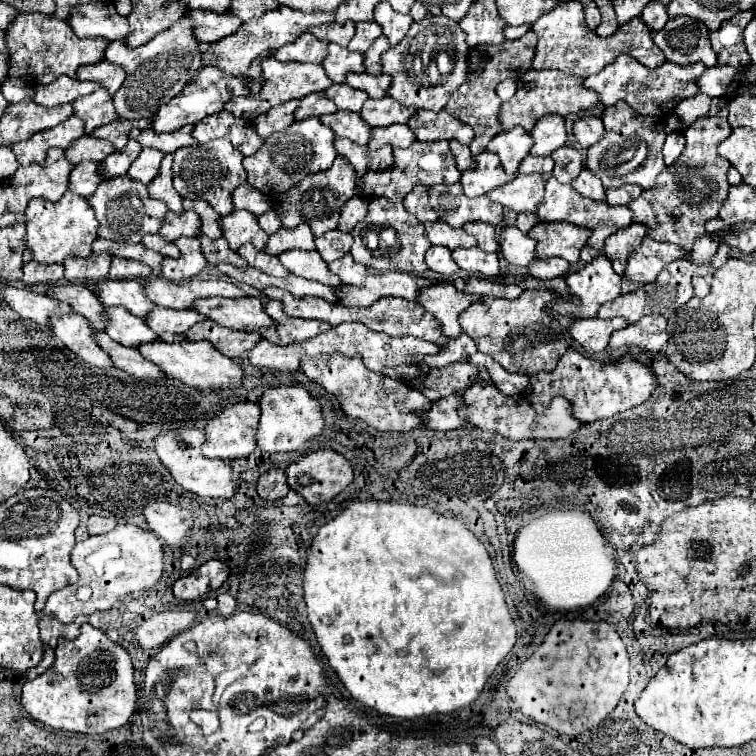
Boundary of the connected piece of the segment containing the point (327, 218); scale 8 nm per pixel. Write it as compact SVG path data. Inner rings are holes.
M336 157L334 165L330 169L318 171L318 173L306 177L304 181L300 181L298 185L290 187L286 193L280 193L274 199L274 211L278 213L278 217L280 217L284 227L296 227L300 223L308 223L312 227L314 237L320 237L326 231L336 229L342 205L350 197L356 195L356 187L354 185L356 185L354 167L344 157Z

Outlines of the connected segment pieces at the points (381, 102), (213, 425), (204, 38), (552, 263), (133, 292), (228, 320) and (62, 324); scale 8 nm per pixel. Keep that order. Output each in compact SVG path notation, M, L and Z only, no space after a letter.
M382 97L382 99L368 99L360 111L360 117L366 119L366 125L370 127L386 127L392 123L406 123L416 109L406 109L392 97Z
M236 403L222 409L206 425L206 457L234 461L248 457L256 449L260 409L256 403Z
M194 9L186 11L186 17L192 21L192 35L198 43L214 43L220 41L222 37L228 37L230 33L238 31L242 21L232 15L218 15L210 13L206 9Z
M536 257L528 265L528 275L536 277L536 279L554 279L554 277L562 277L568 271L568 267L570 267L570 263L566 259L552 257L552 259L542 261Z
M104 281L92 287L104 305L124 307L136 317L144 319L156 305L146 297L144 285L140 281Z
M208 297L208 299L198 301L194 305L194 311L232 329L258 331L266 325L274 325L274 321L270 321L258 297L246 297L246 299Z
M78 313L70 315L60 315L52 319L52 331L54 335L70 349L74 351L80 359L94 367L112 367L114 363L110 361L110 355L96 345L94 341L94 329L86 325L84 317L78 317Z

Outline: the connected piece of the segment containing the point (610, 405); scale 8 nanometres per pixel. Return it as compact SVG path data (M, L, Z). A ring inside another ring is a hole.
M569 348L560 357L552 373L530 375L530 387L526 393L532 399L530 403L538 413L542 413L554 397L562 395L572 403L574 417L582 423L590 423L590 421L614 417L616 413L642 405L644 401L650 399L650 393L654 393L656 385L658 379L652 373L652 369L630 353L622 355L618 361L598 361L598 359L588 359Z

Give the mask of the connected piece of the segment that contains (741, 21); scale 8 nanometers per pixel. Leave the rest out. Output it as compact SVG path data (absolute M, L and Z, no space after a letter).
M738 13L730 21L722 23L722 29L710 33L712 47L718 55L716 65L730 65L734 69L744 69L750 65L750 55L746 53L742 31L750 23L754 13Z

